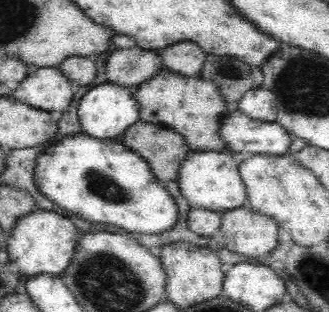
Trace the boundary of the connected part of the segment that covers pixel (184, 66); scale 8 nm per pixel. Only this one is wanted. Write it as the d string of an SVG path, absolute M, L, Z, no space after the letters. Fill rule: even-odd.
M183 40L159 50L162 63L171 72L183 76L198 74L207 53L193 41Z

